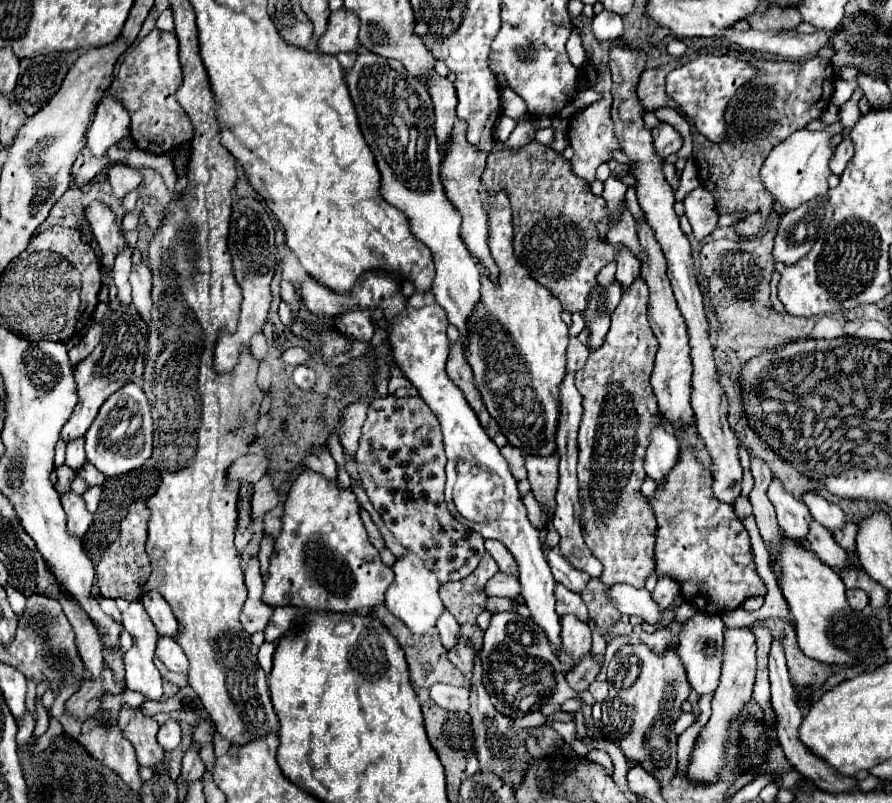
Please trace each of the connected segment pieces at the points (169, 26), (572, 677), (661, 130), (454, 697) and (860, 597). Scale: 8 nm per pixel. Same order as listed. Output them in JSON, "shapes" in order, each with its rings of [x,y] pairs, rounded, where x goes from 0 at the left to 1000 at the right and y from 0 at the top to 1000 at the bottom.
{"shapes":[[[[186,10],[179,20],[177,20],[177,27],[175,27],[175,35],[179,35],[179,37],[186,37],[186,40],[191,40],[191,37],[195,37],[195,22],[193,22],[193,10]]],[[[659,817],[659,819],[655,819],[643,834],[639,834],[639,837],[635,839],[635,849],[637,849],[637,854],[639,854],[641,859],[646,859],[646,862],[657,862],[659,854],[668,847],[670,837],[673,837],[670,824],[666,822],[666,817]]],[[[740,152],[735,159],[731,159],[731,172],[733,172],[735,189],[742,197],[747,197],[751,192],[758,192],[765,184],[765,169],[751,154]]],[[[487,852],[482,857],[482,872],[496,879],[498,884],[507,887],[522,887],[525,884],[525,859],[511,857],[504,852]]],[[[964,732],[948,735],[948,742],[951,742],[953,757],[957,757],[957,760],[969,760],[969,757],[973,755],[973,742],[971,742],[971,737],[964,735]]]]}

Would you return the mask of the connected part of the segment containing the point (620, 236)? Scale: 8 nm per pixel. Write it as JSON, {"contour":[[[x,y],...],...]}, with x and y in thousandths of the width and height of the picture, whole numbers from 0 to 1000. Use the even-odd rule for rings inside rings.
{"contour":[[[706,264],[700,267],[697,276],[700,276],[700,279],[695,279],[693,284],[682,286],[682,294],[679,294],[679,296],[682,296],[684,304],[700,304],[700,306],[704,306],[704,309],[709,311],[709,316],[711,316],[713,321],[717,321],[720,306],[717,306],[717,301],[715,301],[713,276],[711,276],[711,271],[706,269]]]}

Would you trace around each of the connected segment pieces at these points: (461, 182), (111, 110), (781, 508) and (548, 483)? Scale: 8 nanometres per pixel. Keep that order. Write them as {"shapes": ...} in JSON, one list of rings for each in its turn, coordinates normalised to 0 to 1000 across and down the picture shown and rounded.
{"shapes":[[[[511,149],[511,162],[507,162],[507,177],[502,177],[502,187],[496,187],[493,224],[496,224],[496,232],[498,232],[502,249],[507,252],[507,257],[511,257],[511,262],[518,269],[518,281],[516,281],[518,301],[522,304],[522,309],[527,311],[527,316],[531,319],[536,331],[545,334],[552,351],[556,351],[558,349],[558,334],[556,334],[556,329],[549,319],[549,309],[547,309],[547,269],[540,259],[540,242],[538,242],[538,219],[540,219],[543,207],[545,207],[545,194],[547,192],[534,187],[534,182],[529,182],[522,174],[520,152]]],[[[123,112],[112,125],[112,132],[108,134],[105,152],[99,162],[99,182],[105,194],[114,194],[126,179],[130,179],[135,172],[146,167],[146,144],[141,134],[126,122]]],[[[868,595],[868,600],[861,608],[861,620],[870,633],[872,640],[872,653],[877,658],[877,665],[883,672],[892,672],[899,682],[908,685],[908,675],[906,675],[906,655],[910,650],[908,635],[901,630],[899,623],[892,623],[888,615],[883,615],[874,598]]],[[[623,565],[614,570],[592,568],[590,570],[592,600],[596,603],[596,615],[605,625],[605,633],[612,640],[623,635],[623,605],[626,605],[626,585],[623,585]]]]}

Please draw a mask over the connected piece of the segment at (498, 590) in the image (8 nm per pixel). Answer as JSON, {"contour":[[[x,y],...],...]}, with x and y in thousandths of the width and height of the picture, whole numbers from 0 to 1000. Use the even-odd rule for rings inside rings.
{"contour":[[[558,712],[556,717],[552,717],[545,730],[543,737],[547,742],[565,742],[565,745],[581,745],[583,742],[583,725],[578,717],[570,717],[565,712]]]}

